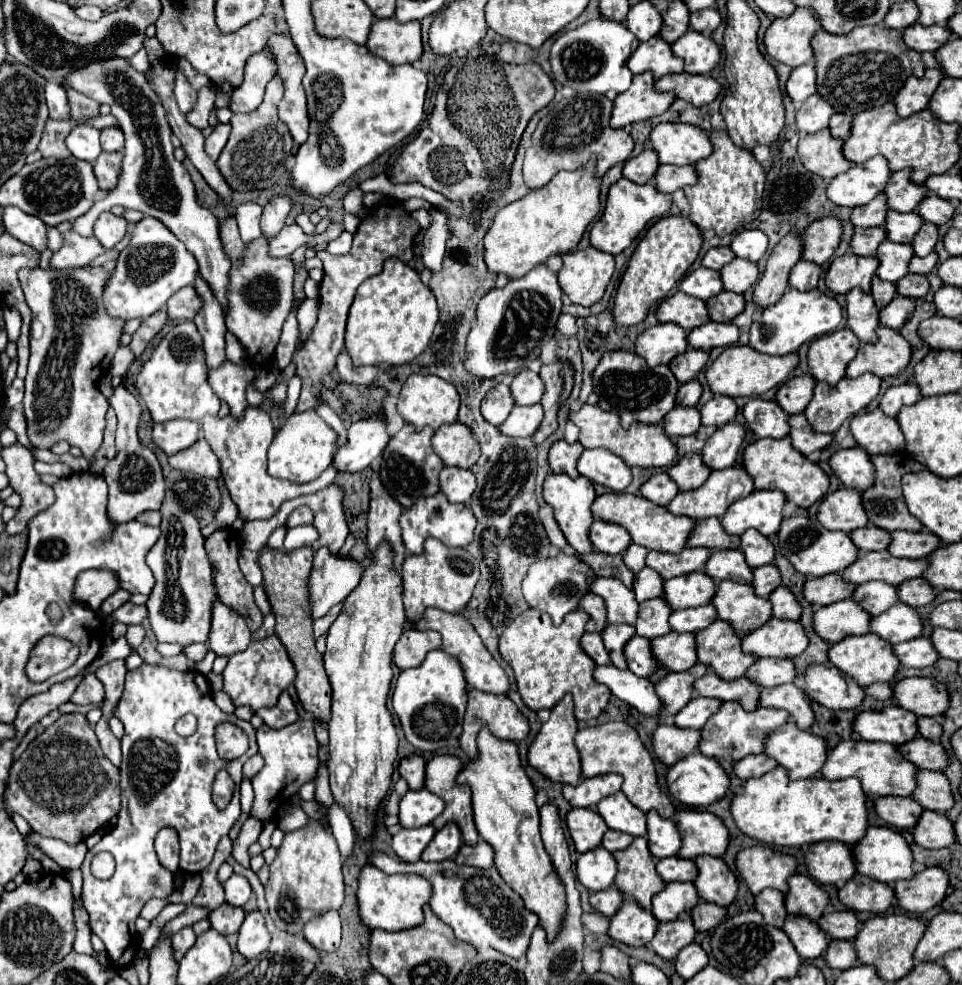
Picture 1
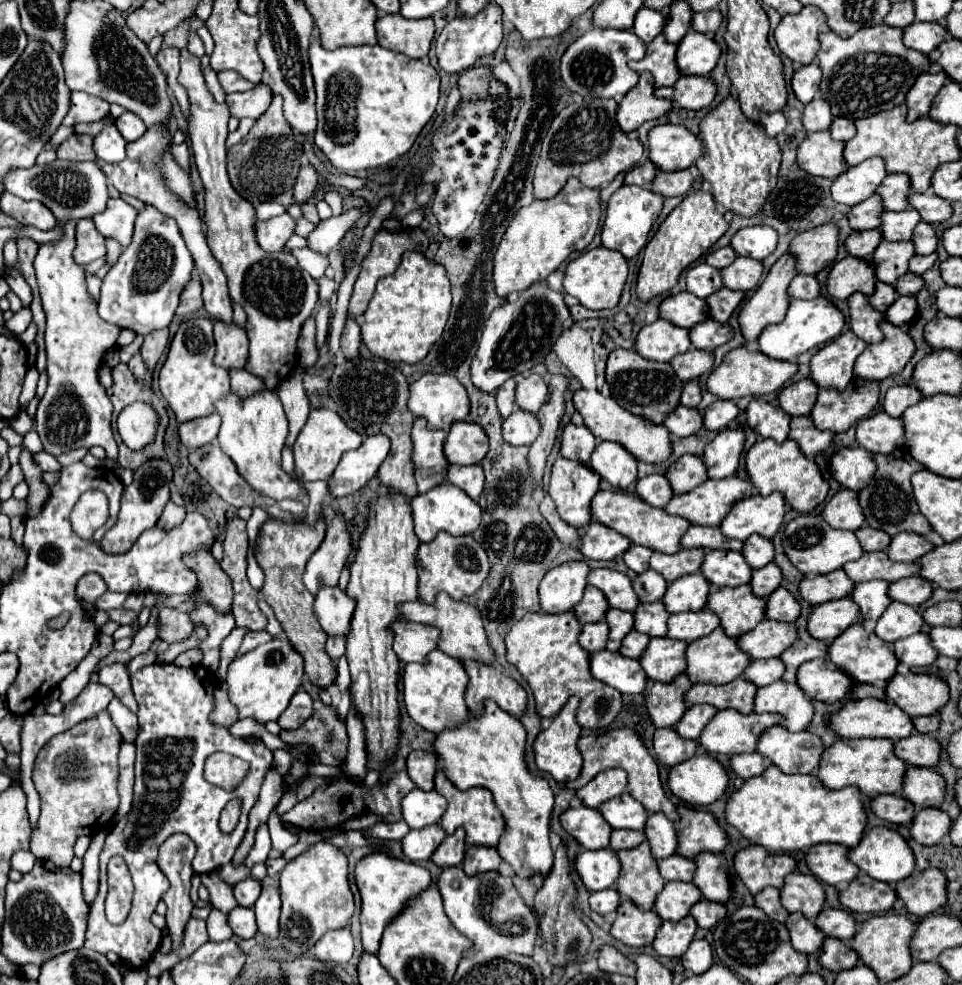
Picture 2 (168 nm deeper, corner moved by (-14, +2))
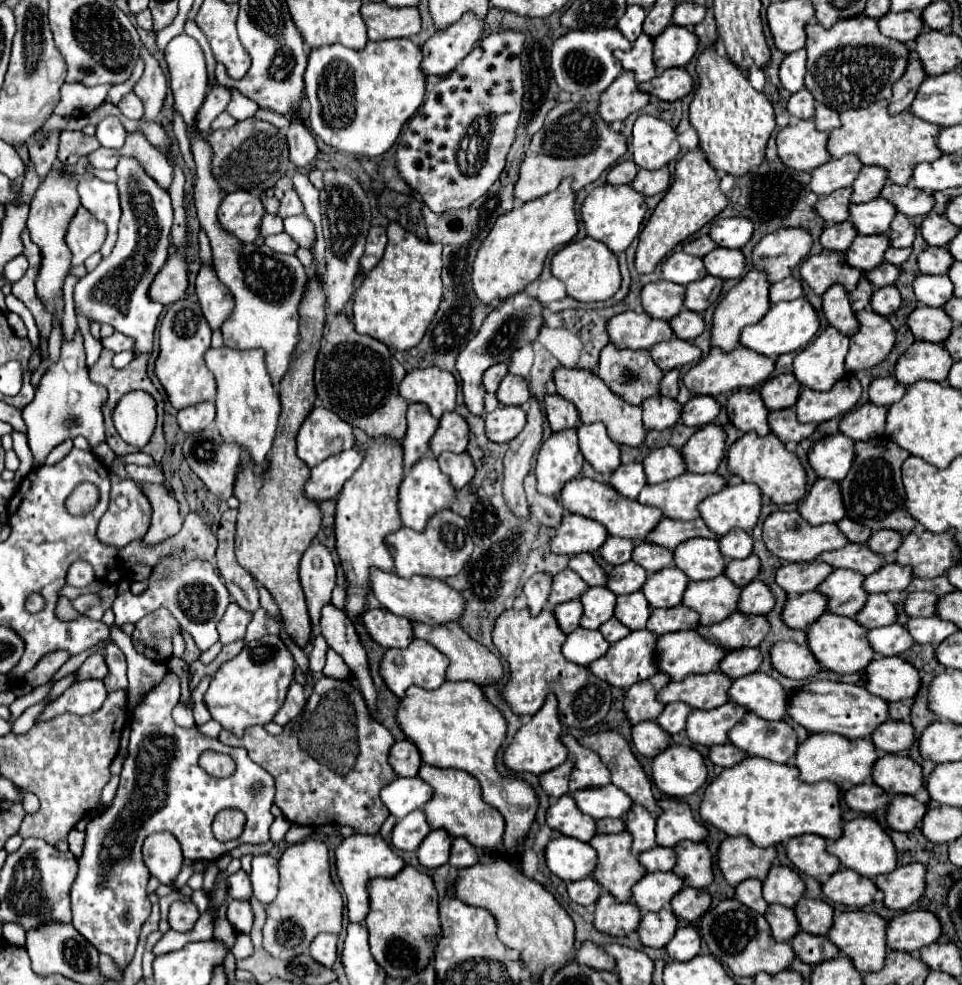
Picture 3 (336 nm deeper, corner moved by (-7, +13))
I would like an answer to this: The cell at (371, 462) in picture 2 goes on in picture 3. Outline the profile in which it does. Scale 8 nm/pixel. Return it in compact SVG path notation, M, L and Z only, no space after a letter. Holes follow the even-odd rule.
M359 446L345 450L337 456L329 456L319 466L311 468L311 478L305 484L305 492L313 500L329 500L337 496L343 484L353 476L353 472L361 466L365 452Z

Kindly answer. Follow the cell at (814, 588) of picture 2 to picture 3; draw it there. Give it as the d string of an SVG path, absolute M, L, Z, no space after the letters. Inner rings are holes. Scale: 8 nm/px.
M823 560L813 562L795 562L795 564L783 564L777 570L777 584L787 594L801 594L817 590L817 586L833 572L833 566L829 566Z

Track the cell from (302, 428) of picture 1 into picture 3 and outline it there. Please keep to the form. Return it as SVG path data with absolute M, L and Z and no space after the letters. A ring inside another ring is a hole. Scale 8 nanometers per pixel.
M315 406L297 434L297 456L309 468L353 446L353 428L325 406Z

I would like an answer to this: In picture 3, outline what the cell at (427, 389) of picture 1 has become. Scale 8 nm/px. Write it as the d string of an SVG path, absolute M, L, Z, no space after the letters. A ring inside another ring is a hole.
M437 366L417 368L403 378L399 392L407 402L427 404L431 414L441 418L443 412L455 410L457 380L451 372L445 372Z

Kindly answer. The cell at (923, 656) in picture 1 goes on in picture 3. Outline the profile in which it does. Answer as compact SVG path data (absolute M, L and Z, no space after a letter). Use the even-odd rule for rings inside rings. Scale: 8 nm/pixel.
M901 624L875 628L875 630L867 632L867 636L869 636L869 642L871 642L873 650L877 654L883 654L883 656L903 654L903 652L907 652L915 644L915 640L907 632L907 628L901 626Z

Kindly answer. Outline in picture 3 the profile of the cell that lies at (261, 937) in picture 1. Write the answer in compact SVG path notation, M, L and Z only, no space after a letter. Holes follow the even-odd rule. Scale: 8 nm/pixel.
M269 854L255 856L253 858L253 870L251 870L251 884L253 884L253 898L259 900L263 906L273 902L277 896L277 884L279 884L279 872L277 872L277 860Z

